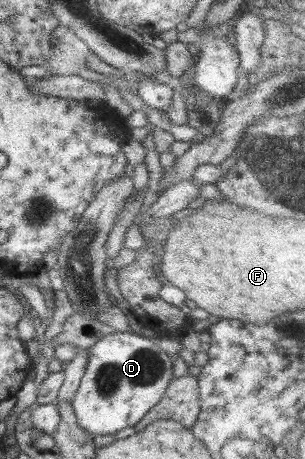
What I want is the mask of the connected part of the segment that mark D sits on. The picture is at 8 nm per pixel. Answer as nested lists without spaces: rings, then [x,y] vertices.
[[[114,331],[87,351],[86,372],[71,402],[78,426],[94,437],[116,434],[128,426],[136,426],[162,401],[174,378],[170,356],[158,343],[135,332]]]

